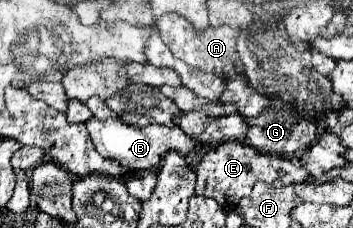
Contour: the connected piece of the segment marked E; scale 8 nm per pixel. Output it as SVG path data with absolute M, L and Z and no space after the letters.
M227 142L227 144L221 144L217 148L211 148L203 156L203 160L199 162L195 194L205 196L205 198L213 198L223 208L229 210L243 196L247 196L249 190L259 180L267 182L269 186L287 186L287 184L295 184L295 182L307 182L307 178L309 178L309 170L301 168L299 164L293 164L287 158L261 154L261 152L257 152L249 146L243 146L239 142Z

